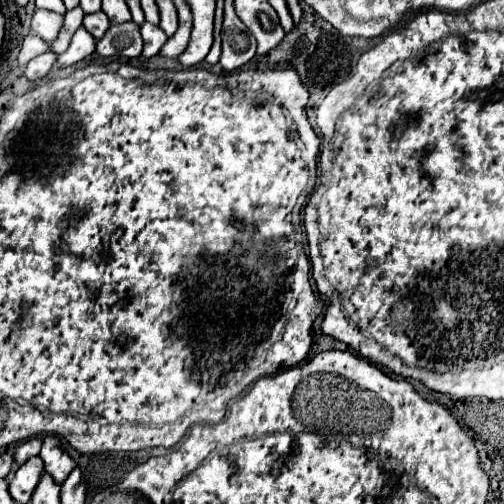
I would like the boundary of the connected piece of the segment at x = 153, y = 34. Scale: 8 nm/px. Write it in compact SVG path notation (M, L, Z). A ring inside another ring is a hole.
M144 23L140 25L140 35L142 35L142 41L144 41L144 49L142 49L142 57L150 59L154 55L158 55L158 51L162 49L162 45L166 43L166 35L160 27L152 25L152 23Z

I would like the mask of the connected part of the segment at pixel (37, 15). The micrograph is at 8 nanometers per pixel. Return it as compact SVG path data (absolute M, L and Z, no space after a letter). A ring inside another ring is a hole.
M36 9L32 15L32 21L30 21L30 29L38 37L42 37L46 43L52 43L56 39L56 33L60 31L62 21L64 21L64 17L58 13Z

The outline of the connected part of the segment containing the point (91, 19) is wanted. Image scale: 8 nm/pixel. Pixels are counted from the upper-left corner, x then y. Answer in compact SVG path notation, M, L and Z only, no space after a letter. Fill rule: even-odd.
M104 11L90 13L90 15L86 15L84 21L82 21L82 27L84 27L94 39L100 39L100 37L106 33L108 25L110 25L110 21L108 21L108 17L106 17Z

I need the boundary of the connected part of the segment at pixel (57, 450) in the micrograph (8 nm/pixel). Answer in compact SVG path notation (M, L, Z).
M46 435L42 439L40 457L44 461L44 471L52 475L54 483L64 483L68 473L76 467L74 459L60 447L58 437L54 437L54 435Z

